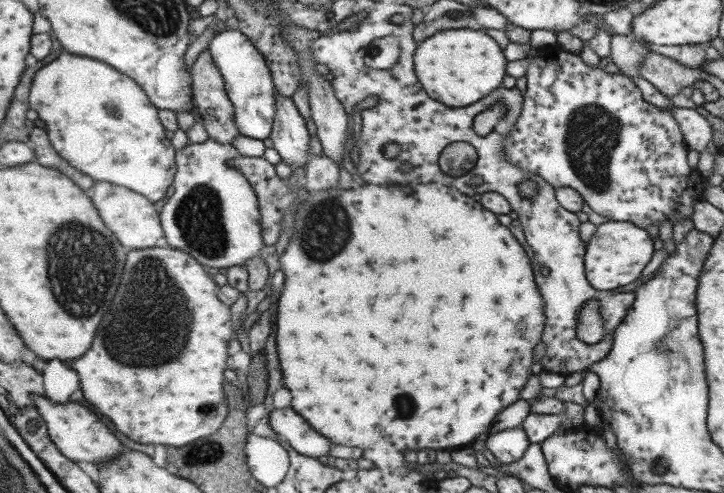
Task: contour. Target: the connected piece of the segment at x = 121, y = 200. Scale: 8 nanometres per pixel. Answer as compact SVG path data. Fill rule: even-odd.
M95 181L90 190L90 198L104 225L116 236L116 239L129 250L136 248L150 248L164 238L160 215L154 208L154 203L148 197L112 183Z

